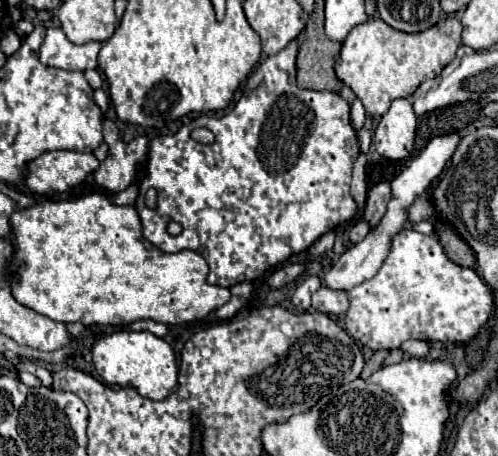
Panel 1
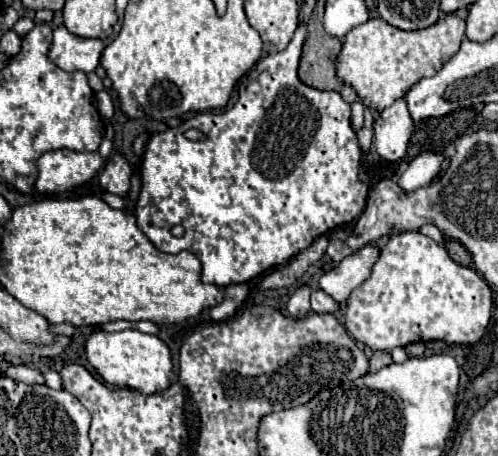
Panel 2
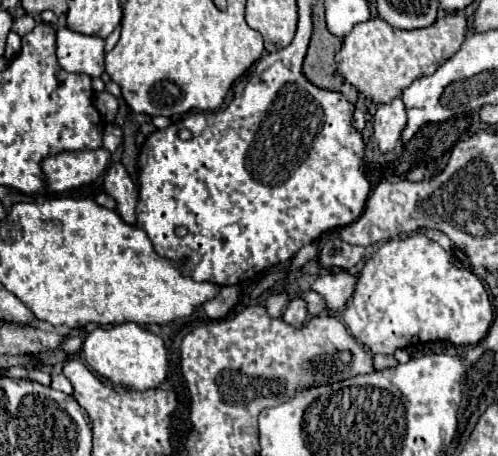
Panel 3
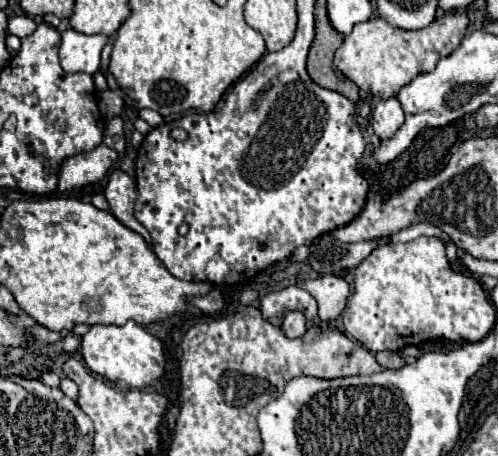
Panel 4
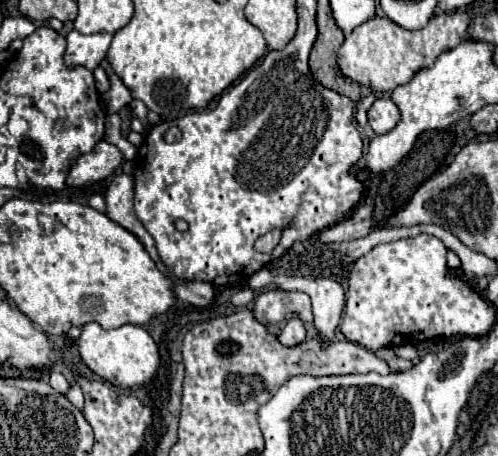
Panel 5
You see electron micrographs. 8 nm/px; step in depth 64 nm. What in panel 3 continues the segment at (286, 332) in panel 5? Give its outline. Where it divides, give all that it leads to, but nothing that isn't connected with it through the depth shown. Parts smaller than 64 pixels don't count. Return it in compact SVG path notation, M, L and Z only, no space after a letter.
M292 300L290 306L286 308L282 320L286 324L292 324L294 328L302 328L306 320L306 302L304 300Z

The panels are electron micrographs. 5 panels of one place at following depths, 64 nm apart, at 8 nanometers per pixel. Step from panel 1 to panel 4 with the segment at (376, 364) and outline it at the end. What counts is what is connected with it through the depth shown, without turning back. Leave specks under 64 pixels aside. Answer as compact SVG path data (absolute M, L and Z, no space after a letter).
M388 350L378 352L378 354L376 354L376 360L378 360L384 368L390 368L390 370L400 370L402 366L406 366L404 358L402 358L398 352L388 352Z

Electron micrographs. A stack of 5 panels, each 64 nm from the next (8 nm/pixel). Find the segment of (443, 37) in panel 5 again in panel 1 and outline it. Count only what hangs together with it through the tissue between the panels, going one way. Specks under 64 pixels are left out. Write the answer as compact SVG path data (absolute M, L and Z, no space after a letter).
M446 16L432 28L414 34L400 32L380 18L370 18L346 36L336 62L336 76L354 90L370 116L382 116L392 100L412 96L420 82L438 76L452 56L456 56L460 44L462 22L454 16Z

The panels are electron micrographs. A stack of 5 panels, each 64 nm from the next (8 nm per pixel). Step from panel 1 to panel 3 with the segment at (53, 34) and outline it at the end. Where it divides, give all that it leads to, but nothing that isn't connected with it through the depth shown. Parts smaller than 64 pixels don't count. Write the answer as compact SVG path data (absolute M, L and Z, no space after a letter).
M60 28L56 34L56 42L58 42L58 64L66 70L66 72L82 72L88 76L100 76L104 72L104 38L100 36L86 36L86 34L78 34L70 28Z

